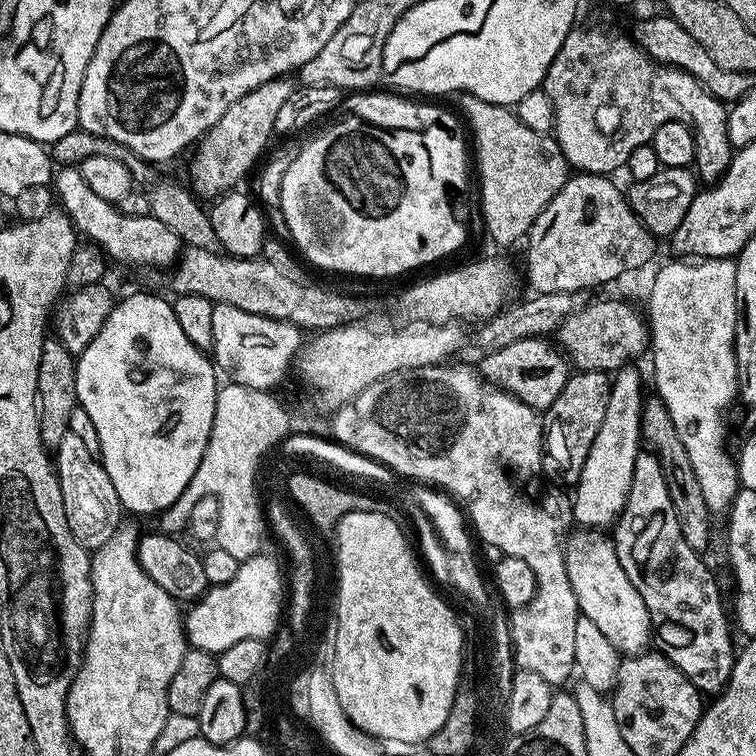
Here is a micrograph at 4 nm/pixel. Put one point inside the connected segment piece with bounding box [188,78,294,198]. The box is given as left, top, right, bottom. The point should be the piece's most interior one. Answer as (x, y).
(226, 153)

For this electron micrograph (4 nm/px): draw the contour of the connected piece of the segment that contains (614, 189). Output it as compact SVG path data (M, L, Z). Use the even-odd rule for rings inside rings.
M581 172L569 175L567 182L550 198L546 210L538 214L526 237L528 244L528 284L533 293L588 292L595 284L608 284L627 272L636 272L652 260L657 237L634 214L627 195L604 174Z

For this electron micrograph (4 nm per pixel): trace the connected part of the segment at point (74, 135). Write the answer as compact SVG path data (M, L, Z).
M78 126L70 134L62 134L62 138L58 138L56 143L51 145L50 155L53 161L60 166L78 166L82 162L86 162L86 158L94 158L95 156L105 156L122 162L126 166L126 170L130 170L132 179L137 185L153 183L149 188L146 188L148 211L151 216L158 218L158 222L170 226L170 230L174 230L174 234L178 234L181 245L198 250L210 250L211 252L221 251L218 234L214 234L214 226L208 217L209 209L203 208L200 205L203 203L185 185L184 189L178 181L156 180L156 172L152 169L155 167L149 161L143 160L138 154L134 154L126 146L122 146L105 136L87 132L85 128Z

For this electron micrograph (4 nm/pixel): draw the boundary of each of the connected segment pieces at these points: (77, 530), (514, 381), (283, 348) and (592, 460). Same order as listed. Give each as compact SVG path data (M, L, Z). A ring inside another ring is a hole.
M68 431L62 442L54 450L54 467L60 479L62 502L66 510L66 522L70 522L70 530L74 538L84 548L95 550L103 546L121 527L122 509L118 490L114 490L114 482L110 482L110 474L106 474L103 463L78 438L78 434Z
M535 336L522 338L522 342L513 342L495 354L486 354L478 365L478 371L489 384L503 388L512 396L517 396L526 406L537 410L546 410L562 394L570 375L570 361L563 351L551 339Z
M216 305L214 310L214 342L211 359L221 373L233 384L247 388L276 390L288 372L288 363L297 359L302 347L301 329L274 318L262 318L258 314L246 314L238 306Z
M636 366L618 369L612 376L610 402L606 405L606 418L602 418L602 430L598 430L598 438L594 438L594 446L590 446L590 454L586 456L586 466L582 466L580 481L574 485L572 518L577 525L588 530L604 530L607 524L612 526L619 521L620 511L626 506L632 489L634 462L642 451L640 423L645 399L644 380Z

